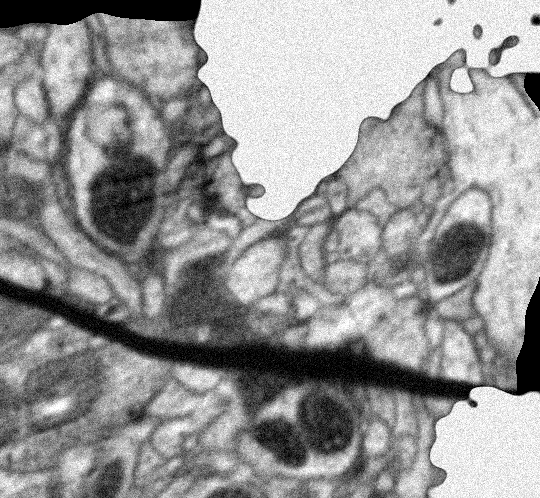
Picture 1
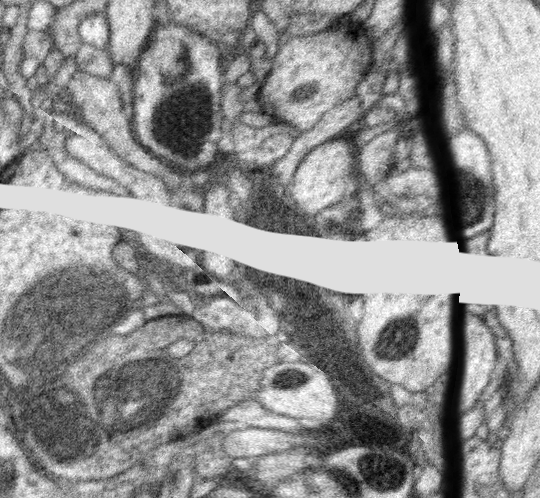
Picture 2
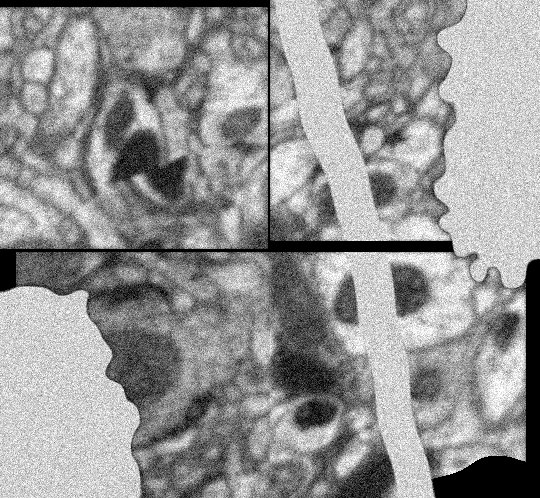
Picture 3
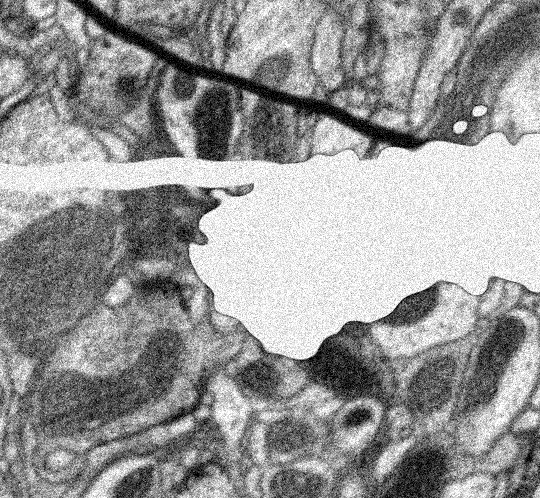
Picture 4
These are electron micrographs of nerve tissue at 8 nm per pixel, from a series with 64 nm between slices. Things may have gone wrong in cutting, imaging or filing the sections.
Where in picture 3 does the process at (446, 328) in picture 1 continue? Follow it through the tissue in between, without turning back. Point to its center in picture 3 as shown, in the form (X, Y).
(514, 354)

